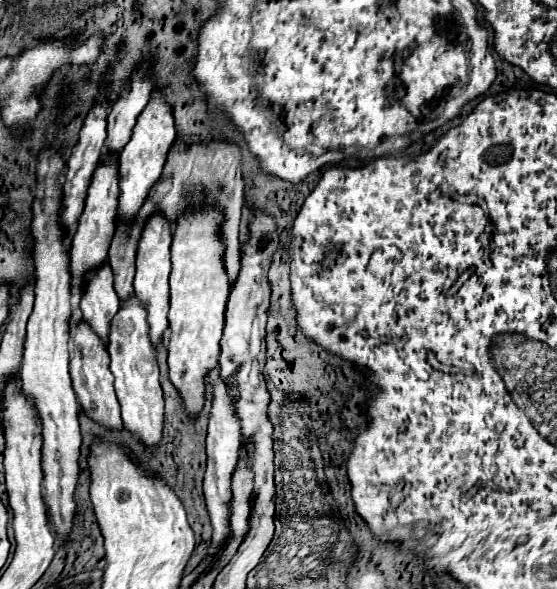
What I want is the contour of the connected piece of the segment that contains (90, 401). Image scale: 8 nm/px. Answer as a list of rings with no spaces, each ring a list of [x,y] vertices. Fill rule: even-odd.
[[[82,319],[70,337],[70,375],[72,375],[72,385],[76,395],[80,397],[80,405],[86,411],[88,417],[94,421],[102,423],[108,429],[120,431],[122,429],[122,419],[120,419],[120,405],[114,393],[112,385],[112,373],[108,369],[108,353],[106,353],[106,343],[98,339],[98,333]]]

